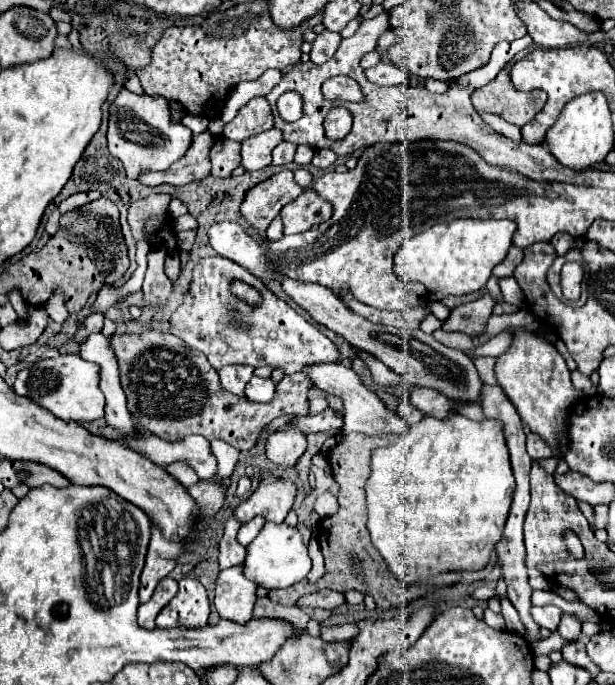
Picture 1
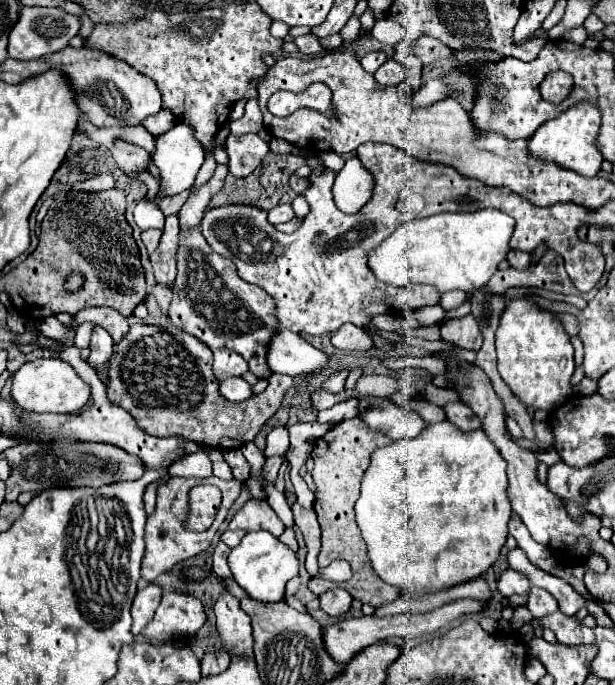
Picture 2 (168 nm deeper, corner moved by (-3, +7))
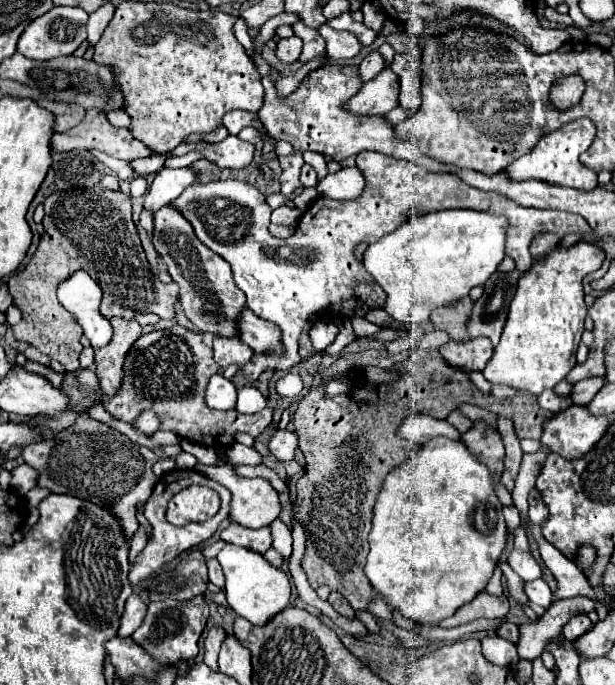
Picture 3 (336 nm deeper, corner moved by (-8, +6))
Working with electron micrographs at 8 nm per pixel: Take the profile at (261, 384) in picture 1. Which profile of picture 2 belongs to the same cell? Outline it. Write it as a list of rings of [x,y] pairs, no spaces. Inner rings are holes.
[[[243,378],[219,380],[219,396],[229,402],[243,402],[251,398],[251,386]]]

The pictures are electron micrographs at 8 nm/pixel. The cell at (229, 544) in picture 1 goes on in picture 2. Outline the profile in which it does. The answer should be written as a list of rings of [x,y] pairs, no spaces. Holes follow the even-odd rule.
[[[219,542],[215,546],[215,552],[213,552],[213,572],[223,580],[223,578],[229,578],[231,572],[229,572],[229,566],[227,566],[227,560],[225,560],[225,554],[229,554],[229,546],[225,546],[223,542]]]

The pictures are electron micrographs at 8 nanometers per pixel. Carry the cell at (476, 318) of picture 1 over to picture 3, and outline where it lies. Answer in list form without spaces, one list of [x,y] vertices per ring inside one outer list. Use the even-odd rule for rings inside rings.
[[[474,337],[466,341],[450,339],[440,347],[440,355],[456,367],[466,367],[470,371],[482,371],[494,349],[488,337]]]

